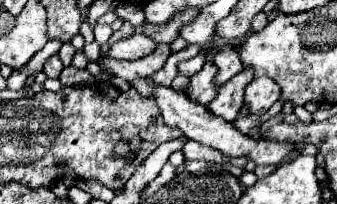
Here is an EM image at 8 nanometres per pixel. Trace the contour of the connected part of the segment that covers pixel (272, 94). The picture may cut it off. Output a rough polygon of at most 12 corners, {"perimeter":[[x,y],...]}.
{"perimeter":[[255,78],[245,88],[251,114],[263,116],[277,100],[271,78]]}

